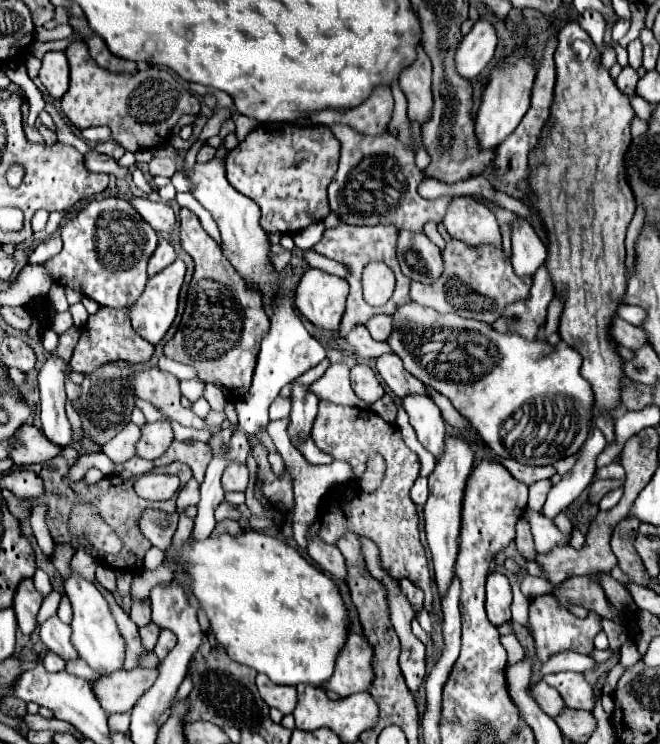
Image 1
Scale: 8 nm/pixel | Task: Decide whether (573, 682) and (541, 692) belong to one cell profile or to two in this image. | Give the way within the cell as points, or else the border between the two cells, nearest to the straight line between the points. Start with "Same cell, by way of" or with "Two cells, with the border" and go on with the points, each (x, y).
Two cells, with the border (543, 680), (546, 683), (548, 683), (548, 685), (551, 685), (562, 696), (562, 699), (565, 703), (565, 707)

